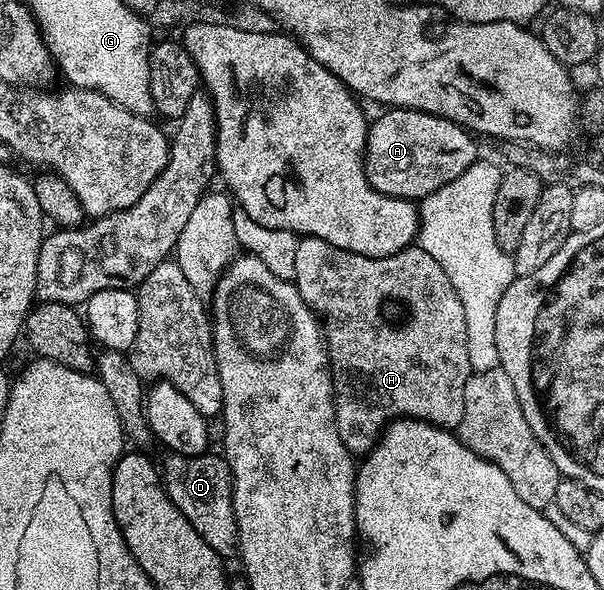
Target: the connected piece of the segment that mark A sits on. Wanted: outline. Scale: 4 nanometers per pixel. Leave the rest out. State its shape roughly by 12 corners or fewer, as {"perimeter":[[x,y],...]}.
{"perimeter":[[386,108],[365,140],[375,191],[420,199],[479,159],[474,134]]}

